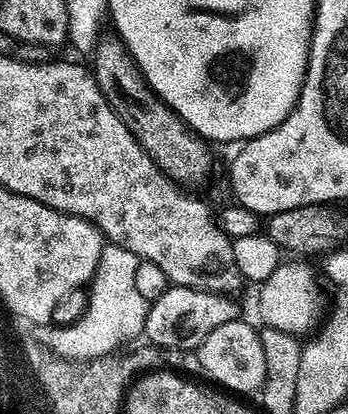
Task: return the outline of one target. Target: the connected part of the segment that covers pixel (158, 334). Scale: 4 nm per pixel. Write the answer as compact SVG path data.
M172 285L158 300L149 304L143 336L161 350L199 350L200 344L210 331L214 331L214 327L222 327L222 323L230 323L241 316L239 307L232 300L226 293Z

